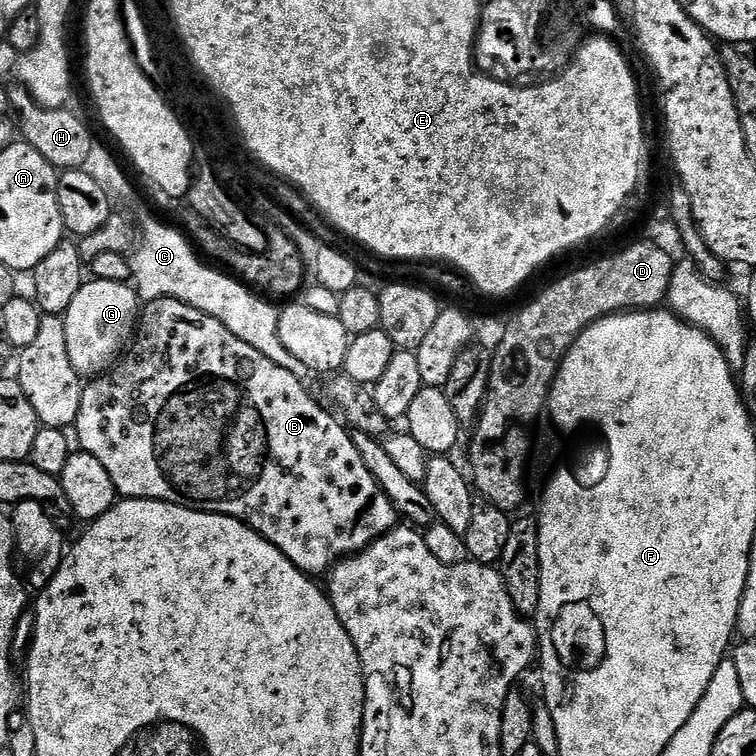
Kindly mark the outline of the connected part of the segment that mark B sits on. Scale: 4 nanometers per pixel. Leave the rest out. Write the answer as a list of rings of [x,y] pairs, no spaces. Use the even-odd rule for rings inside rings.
[[[174,297],[150,300],[143,305],[134,339],[123,353],[122,359],[103,376],[95,377],[87,385],[74,431],[80,439],[79,447],[102,462],[121,497],[130,500],[164,500],[168,504],[183,504],[202,512],[232,516],[235,520],[245,521],[272,544],[281,548],[302,571],[309,574],[324,571],[327,573],[341,558],[365,551],[373,540],[393,527],[394,505],[384,495],[374,474],[366,466],[361,445],[352,441],[353,433],[323,403],[320,405],[308,393],[307,386],[292,372],[291,367],[276,364],[265,353],[250,346],[243,337],[228,329],[218,317],[195,309]]]

